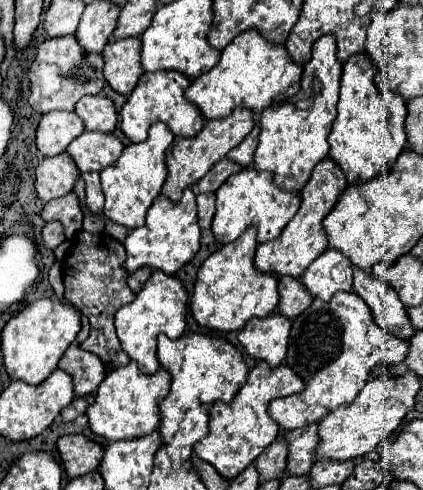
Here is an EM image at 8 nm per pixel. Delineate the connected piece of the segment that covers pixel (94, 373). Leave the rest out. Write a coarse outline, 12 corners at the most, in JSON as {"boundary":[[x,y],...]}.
{"boundary":[[74,342],[58,368],[74,378],[76,396],[96,392],[104,362]]}

